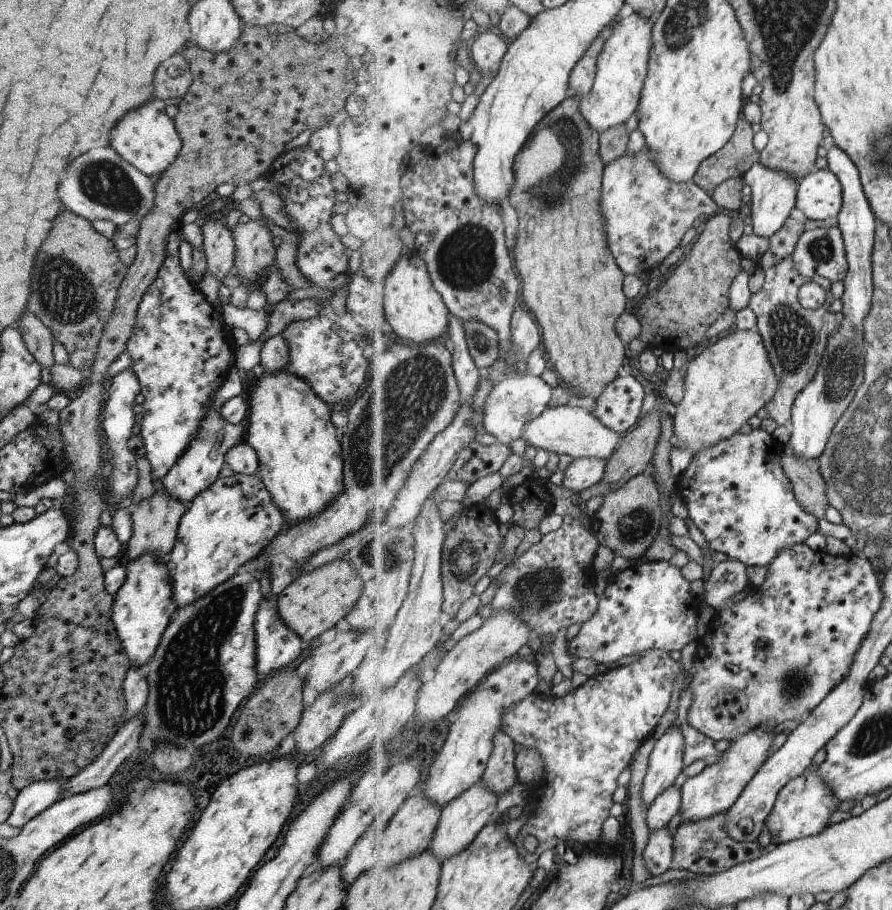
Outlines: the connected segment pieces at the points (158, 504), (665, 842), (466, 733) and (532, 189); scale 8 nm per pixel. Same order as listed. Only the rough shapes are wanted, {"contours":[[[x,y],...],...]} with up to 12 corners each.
{"contours":[[[161,488],[129,510],[128,560],[166,560],[187,505]],[[650,831],[644,859],[652,876],[674,867],[675,833]],[[515,656],[457,708],[425,792],[445,808],[481,782],[505,715],[534,694]],[[569,97],[568,152],[516,184],[521,300],[557,375],[595,402],[624,372],[626,274],[601,212],[600,133]]]}

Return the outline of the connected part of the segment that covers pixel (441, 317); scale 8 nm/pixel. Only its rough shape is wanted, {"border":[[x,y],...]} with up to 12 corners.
{"border":[[409,246],[381,288],[392,338],[423,344],[451,316]]}

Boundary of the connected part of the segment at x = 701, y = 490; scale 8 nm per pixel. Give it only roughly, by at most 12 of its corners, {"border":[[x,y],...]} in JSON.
{"border":[[759,427],[694,455],[677,493],[711,550],[767,567],[817,532]]}

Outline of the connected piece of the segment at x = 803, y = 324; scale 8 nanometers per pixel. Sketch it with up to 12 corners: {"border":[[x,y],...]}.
{"border":[[788,218],[760,259],[752,294],[780,389],[765,410],[789,428],[846,316],[799,302],[794,264],[805,221]]}

